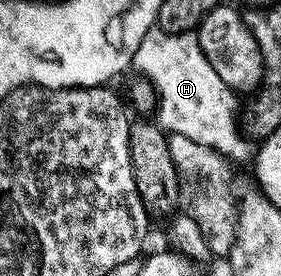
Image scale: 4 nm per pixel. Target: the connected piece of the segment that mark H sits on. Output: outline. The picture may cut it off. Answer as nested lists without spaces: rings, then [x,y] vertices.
[[[155,25],[140,41],[131,64],[134,71],[140,71],[139,74],[154,86],[156,123],[167,133],[185,135],[196,143],[216,149],[231,162],[249,162],[255,156],[255,144],[241,133],[240,123],[238,125],[234,117],[237,96],[213,70],[199,45],[197,32],[168,34]]]

